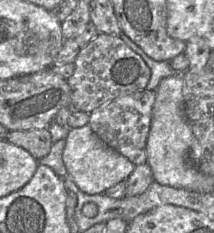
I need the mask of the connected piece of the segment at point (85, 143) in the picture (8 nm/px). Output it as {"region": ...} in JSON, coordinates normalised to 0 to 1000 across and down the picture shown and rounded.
{"region":[[[407,532],[327,554],[294,644],[294,695],[364,807],[416,837],[486,828],[514,803],[584,777],[631,725],[589,674],[505,631],[472,605]]]}

